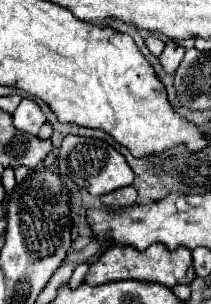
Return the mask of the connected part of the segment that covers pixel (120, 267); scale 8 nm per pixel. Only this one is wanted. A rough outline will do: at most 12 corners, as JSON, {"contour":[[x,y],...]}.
{"contour":[[111,246],[85,282],[159,282],[195,278],[191,250]]}

